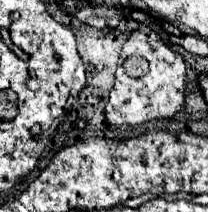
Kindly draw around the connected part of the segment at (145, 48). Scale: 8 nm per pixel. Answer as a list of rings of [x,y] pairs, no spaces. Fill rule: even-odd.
[[[140,26],[130,34],[130,38],[122,46],[122,58],[128,58],[130,54],[140,54],[142,58],[148,60],[150,70],[140,76],[140,78],[130,78],[124,74],[122,66],[116,72],[116,84],[110,90],[110,100],[104,108],[106,120],[114,126],[134,126],[134,124],[144,124],[148,120],[156,118],[170,118],[176,112],[184,108],[184,84],[186,84],[186,66],[184,60],[178,52],[172,52],[160,36],[150,30],[148,26]]]

